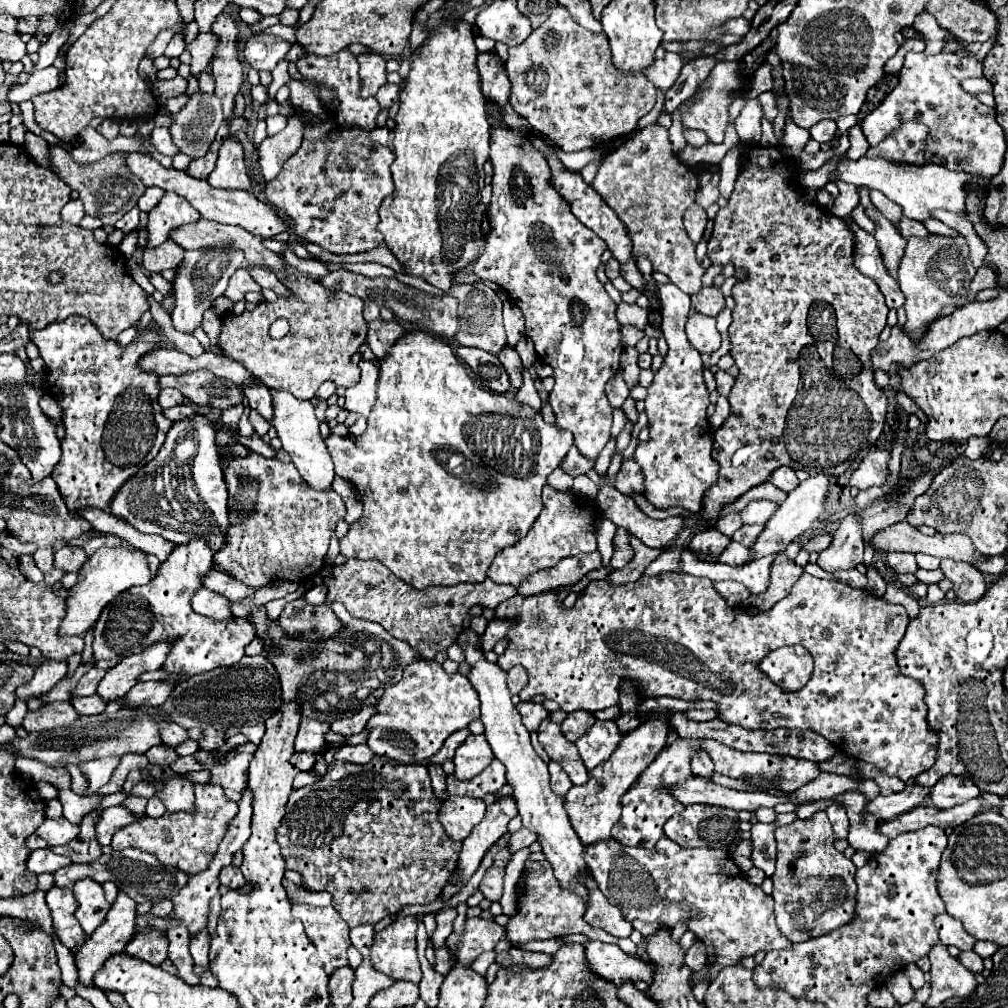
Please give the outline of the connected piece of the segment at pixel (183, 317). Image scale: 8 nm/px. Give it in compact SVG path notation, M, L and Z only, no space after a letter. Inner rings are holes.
M212 247L212 249L198 249L198 251L186 251L180 269L174 277L174 291L176 291L176 307L172 311L172 325L176 331L182 333L194 333L196 327L202 325L204 311L216 301L220 295L224 295L228 281L232 273L240 267L244 267L244 253L230 249L230 247Z

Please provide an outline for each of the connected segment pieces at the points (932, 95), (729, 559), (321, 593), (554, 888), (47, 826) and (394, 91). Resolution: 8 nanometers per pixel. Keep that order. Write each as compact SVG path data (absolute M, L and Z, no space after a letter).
M908 53L900 71L900 81L892 93L862 121L862 131L870 145L878 145L898 129L904 121L920 121L928 125L926 161L944 165L952 171L974 173L976 177L994 177L1004 161L1006 141L1004 131L996 121L996 111L978 101L976 95L966 93L960 83L968 77L982 77L982 63L972 55L956 53Z
M730 541L728 549L724 549L724 553L720 553L718 559L728 565L742 565L742 563L750 561L750 551L748 551L748 547L740 545L738 541Z
M314 585L306 595L304 599L310 603L310 605L322 605L324 599L326 599L326 585Z
M526 861L526 867L518 881L518 897L520 897L518 913L506 925L506 935L514 943L528 943L532 939L552 939L552 937L562 937L566 933L584 933L590 937L590 941L616 943L626 953L632 953L632 955L636 953L636 945L630 939L610 937L606 931L588 927L588 923L584 923L584 919L582 919L582 915L586 911L584 901L580 901L578 895L574 895L558 885L558 881L552 873L552 865L548 865L548 861Z
M60 817L60 819L46 819L36 829L36 835L46 839L48 845L54 847L54 845L66 845L68 841L72 841L78 835L78 831L80 831L78 825L72 825L66 817Z
M392 83L382 85L376 93L376 99L380 101L380 107L392 107L392 103L398 99L398 85Z

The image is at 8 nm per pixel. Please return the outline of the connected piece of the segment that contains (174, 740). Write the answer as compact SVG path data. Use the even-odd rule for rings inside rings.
M170 721L164 723L160 733L162 733L162 743L168 745L168 747L176 747L176 745L180 745L180 743L184 743L188 739L188 731L182 729L176 723L170 723Z

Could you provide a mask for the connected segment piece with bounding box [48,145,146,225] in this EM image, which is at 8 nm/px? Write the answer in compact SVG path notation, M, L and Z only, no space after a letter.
M50 145L48 161L50 161L50 169L64 183L68 183L72 189L78 191L78 195L86 207L86 215L98 217L104 225L114 225L126 211L130 211L136 205L140 195L146 191L146 187L140 183L140 179L136 175L132 175L128 171L128 167L124 165L124 153L112 153L96 163L78 165L72 161L72 157L68 155L68 151L62 145Z

